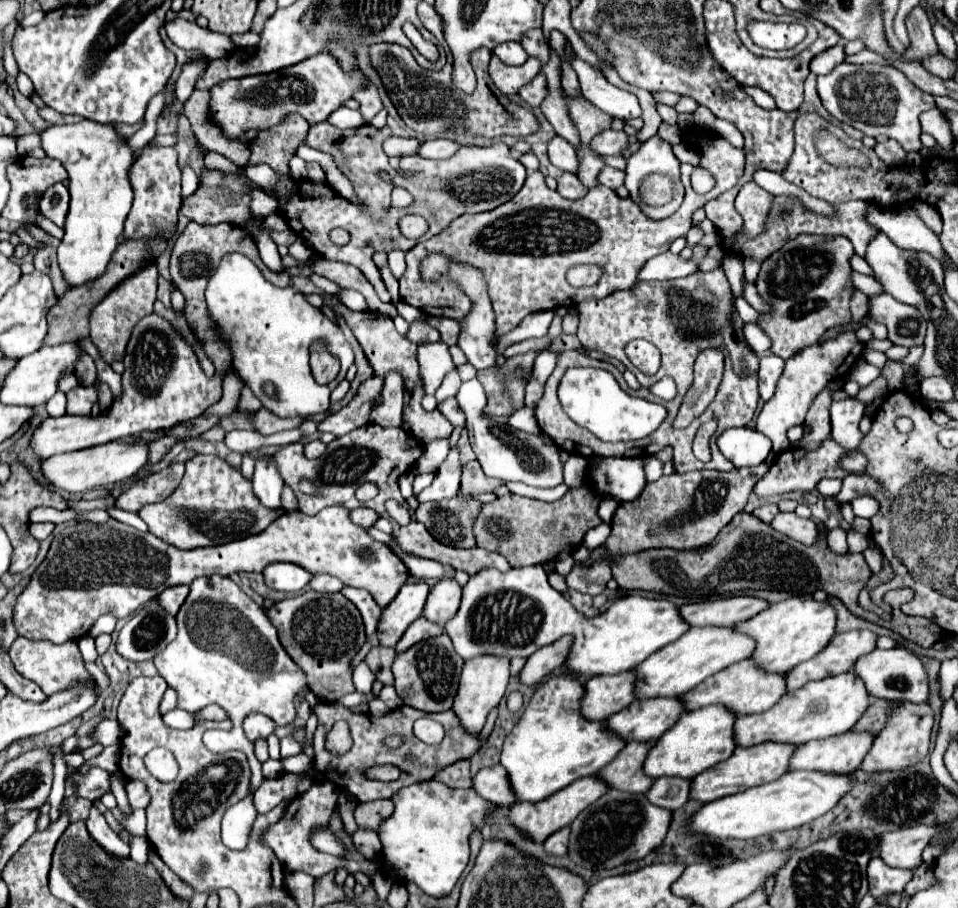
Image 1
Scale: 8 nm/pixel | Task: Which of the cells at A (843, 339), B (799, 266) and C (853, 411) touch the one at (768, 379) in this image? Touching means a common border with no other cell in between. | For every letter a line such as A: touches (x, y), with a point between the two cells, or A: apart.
A: touches (777, 382)
B: touches (776, 355)
C: apart

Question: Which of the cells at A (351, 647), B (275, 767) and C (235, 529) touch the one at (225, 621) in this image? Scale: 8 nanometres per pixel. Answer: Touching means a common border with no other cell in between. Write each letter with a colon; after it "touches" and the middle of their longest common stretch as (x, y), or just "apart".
A: touches (285, 649)
B: touches (261, 771)
C: apart

